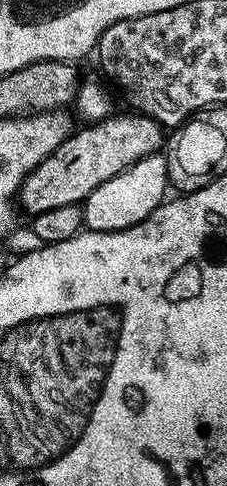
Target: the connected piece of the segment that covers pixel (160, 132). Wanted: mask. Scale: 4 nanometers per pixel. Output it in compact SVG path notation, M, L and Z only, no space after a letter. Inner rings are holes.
M139 111L127 112L117 112L102 121L85 124L85 129L77 128L56 150L46 155L46 159L42 159L42 163L38 163L20 184L19 208L21 205L28 215L35 215L54 211L54 207L80 205L94 190L102 187L102 183L114 179L114 175L142 159L159 154L166 141L165 126Z

